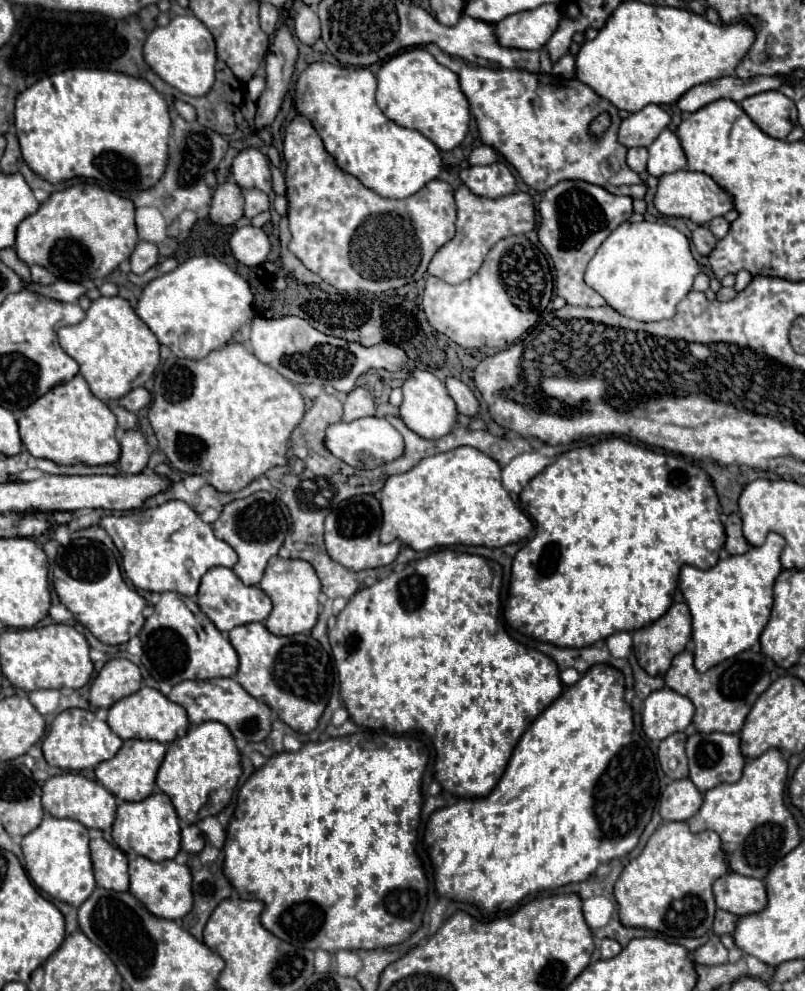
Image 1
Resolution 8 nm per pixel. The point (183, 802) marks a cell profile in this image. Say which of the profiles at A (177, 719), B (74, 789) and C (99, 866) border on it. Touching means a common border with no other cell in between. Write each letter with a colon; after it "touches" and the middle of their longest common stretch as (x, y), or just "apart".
A: touches (180, 737)
B: apart
C: apart

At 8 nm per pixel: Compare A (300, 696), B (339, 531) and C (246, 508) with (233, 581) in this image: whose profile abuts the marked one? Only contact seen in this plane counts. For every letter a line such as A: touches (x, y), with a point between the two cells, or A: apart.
A: touches (244, 624)
B: apart
C: touches (241, 580)

